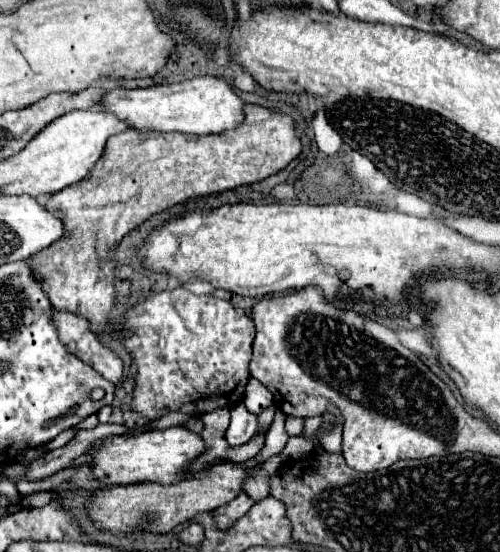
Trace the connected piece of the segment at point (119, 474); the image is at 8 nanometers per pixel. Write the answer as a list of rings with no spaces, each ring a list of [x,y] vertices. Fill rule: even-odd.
[[[171,427],[165,431],[145,431],[139,435],[121,435],[103,439],[99,449],[89,449],[93,477],[101,483],[127,485],[127,483],[143,483],[153,481],[161,485],[177,483],[185,477],[187,465],[197,459],[205,451],[205,441],[199,433],[187,427]]]

